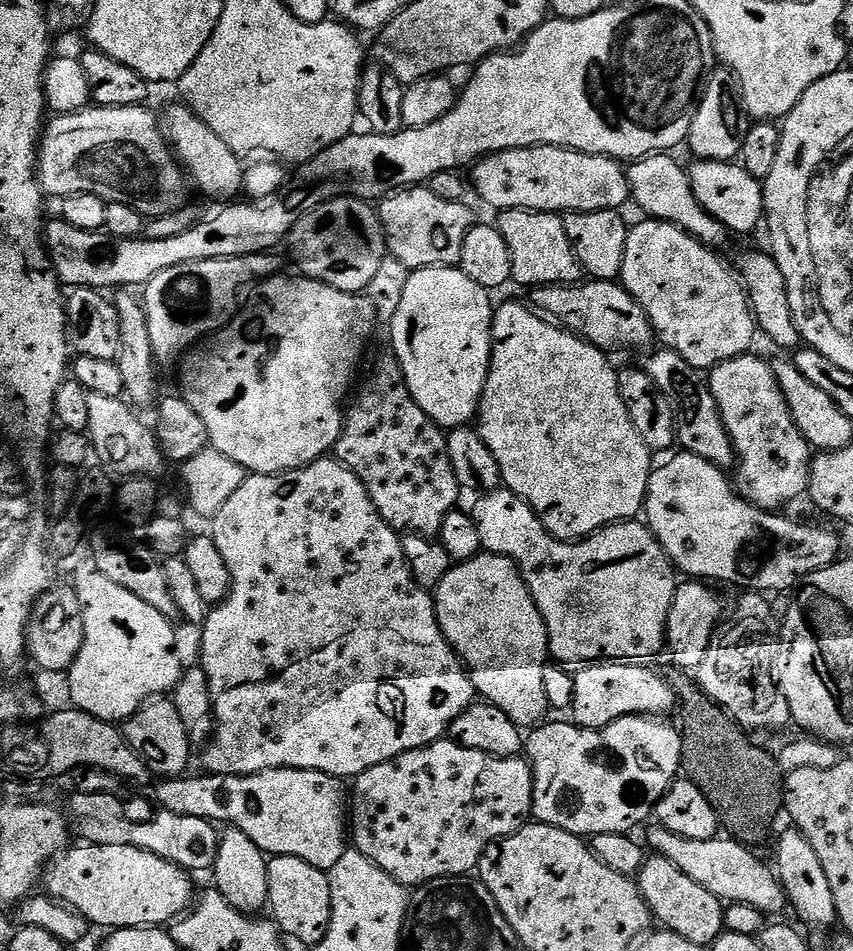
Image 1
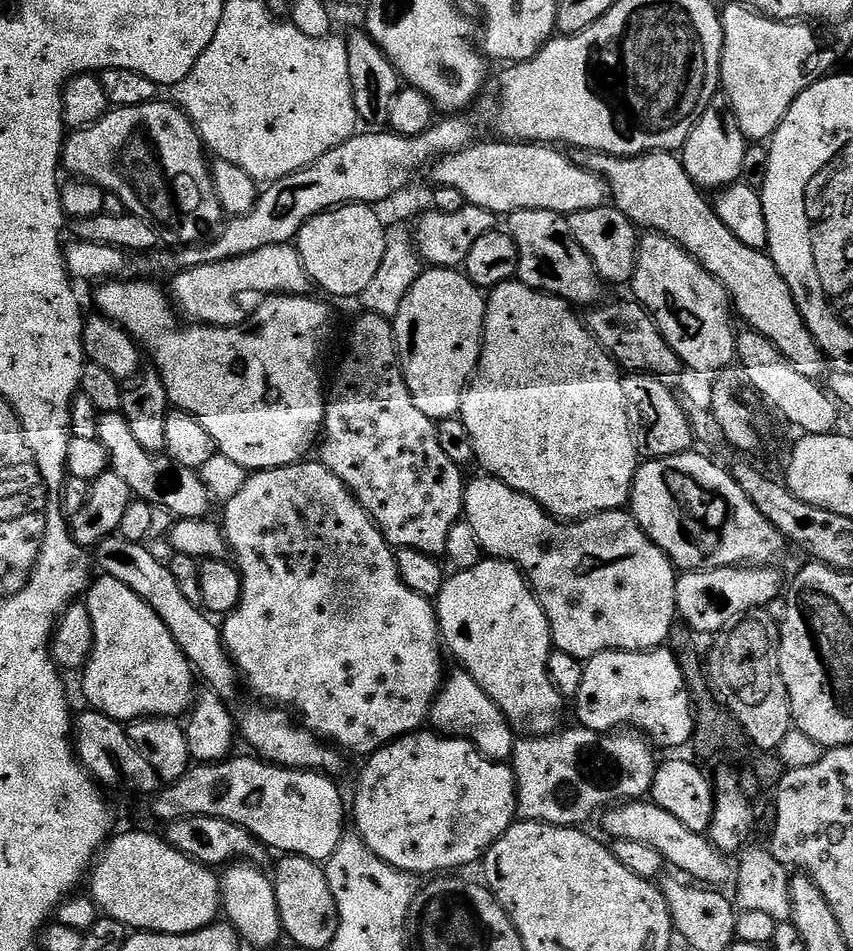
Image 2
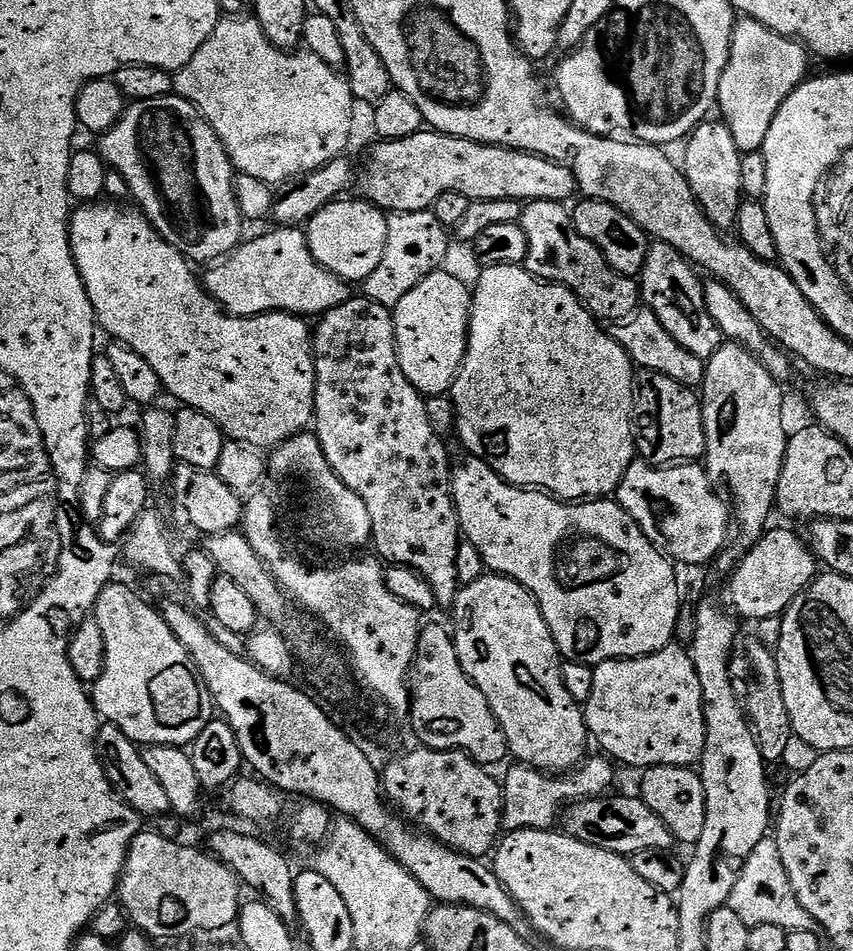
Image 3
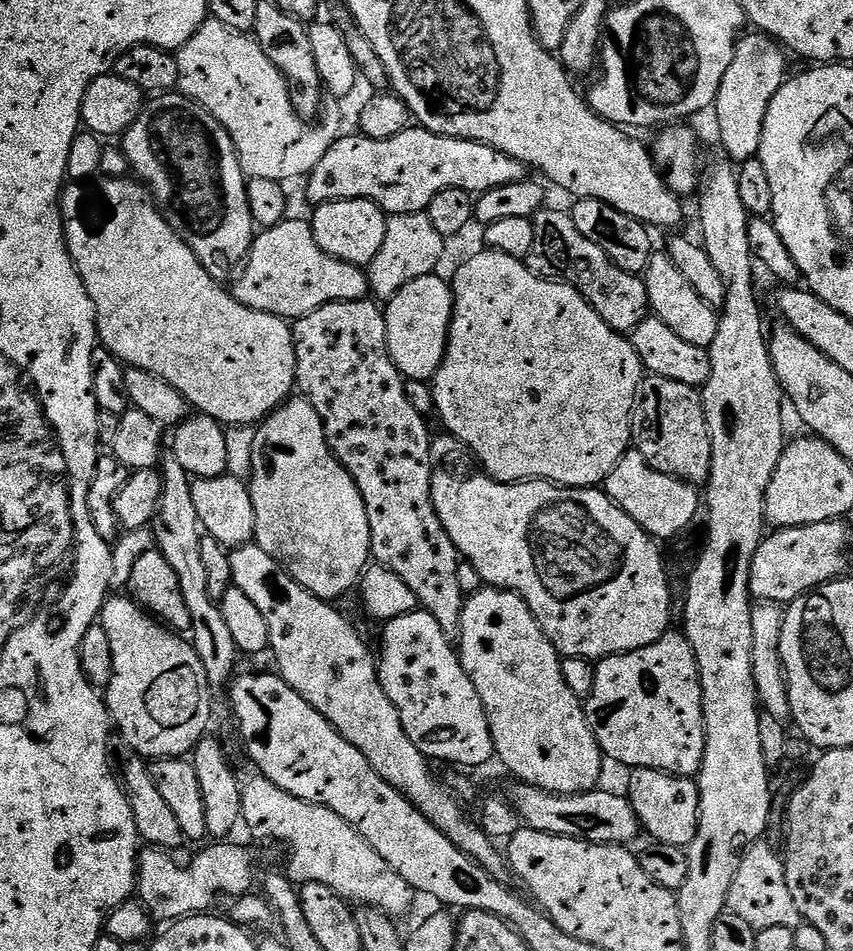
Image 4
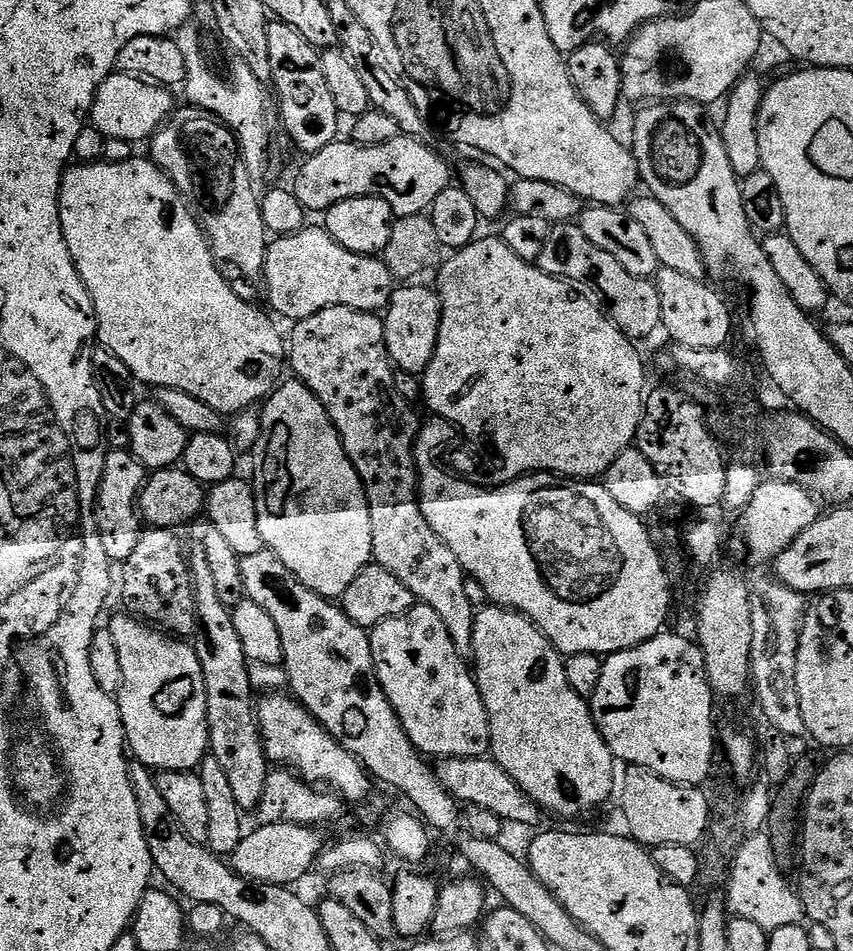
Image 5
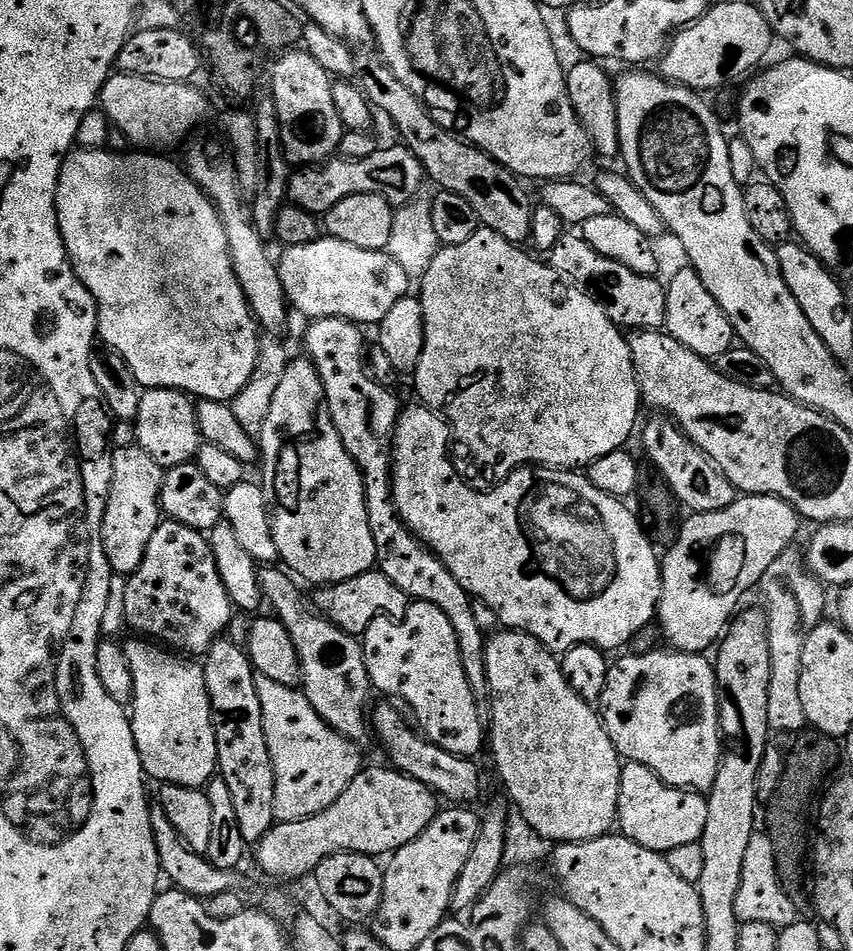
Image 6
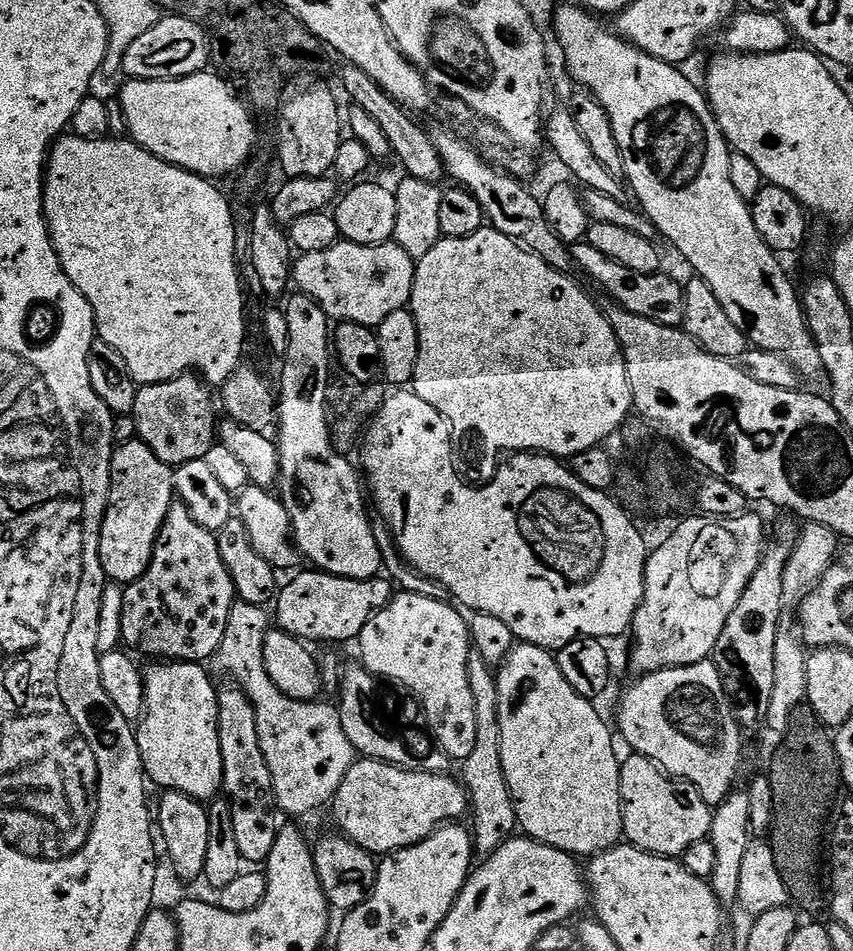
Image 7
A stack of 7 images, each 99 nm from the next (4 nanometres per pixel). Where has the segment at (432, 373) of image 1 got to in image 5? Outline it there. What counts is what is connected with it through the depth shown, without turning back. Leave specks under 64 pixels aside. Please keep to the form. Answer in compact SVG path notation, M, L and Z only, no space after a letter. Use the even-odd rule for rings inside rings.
M431 287L400 288L392 293L384 317L386 350L393 365L401 372L422 374L428 368L430 358L438 342L440 329L440 298Z

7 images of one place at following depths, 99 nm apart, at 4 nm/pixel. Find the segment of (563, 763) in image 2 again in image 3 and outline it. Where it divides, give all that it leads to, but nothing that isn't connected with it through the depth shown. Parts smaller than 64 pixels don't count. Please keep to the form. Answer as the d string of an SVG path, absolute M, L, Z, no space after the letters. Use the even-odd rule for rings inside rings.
M596 754L596 757L585 759L576 765L574 770L563 774L545 774L538 768L528 764L513 763L513 768L502 776L504 790L504 822L505 833L517 832L523 828L551 829L560 819L560 813L569 804L577 800L588 800L592 796L602 796L609 791L612 784L611 759ZM604 759L604 760L603 760Z

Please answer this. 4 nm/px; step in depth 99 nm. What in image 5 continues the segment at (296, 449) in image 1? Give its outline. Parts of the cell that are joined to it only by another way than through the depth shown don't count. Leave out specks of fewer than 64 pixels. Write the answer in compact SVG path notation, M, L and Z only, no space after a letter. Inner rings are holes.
M133 158L116 163L73 163L60 179L60 221L64 241L70 250L70 258L90 294L96 311L96 335L99 343L118 358L122 358L122 362L126 362L130 374L137 382L141 385L149 384L149 389L152 390L157 388L182 390L182 394L190 394L190 398L198 398L198 402L206 402L210 410L218 410L225 418L231 418L237 412L249 411L272 395L281 379L280 367L285 367L286 364L286 340L285 337L280 337L280 332L276 329L275 322L277 321L267 311L259 312L255 308L257 306L255 303L238 298L238 294L230 290L226 278L222 278L214 262L208 240L200 224L197 223L196 217L184 203L180 191L172 185L172 179L159 166L153 164L151 159Z

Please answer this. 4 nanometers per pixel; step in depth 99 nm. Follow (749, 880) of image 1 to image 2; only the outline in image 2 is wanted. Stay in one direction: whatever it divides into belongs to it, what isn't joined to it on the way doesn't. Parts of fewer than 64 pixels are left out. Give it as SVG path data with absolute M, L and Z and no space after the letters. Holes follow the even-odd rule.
M647 799L636 800L609 807L603 816L605 832L603 835L609 841L646 842L646 846L654 846L654 850L658 850L658 854L662 854L664 861L671 867L673 864L678 871L693 876L696 879L693 881L704 886L724 886L720 884L733 879L734 864L728 861L731 859L714 847L707 835L682 826L682 822L678 822L674 814L662 810L662 806Z

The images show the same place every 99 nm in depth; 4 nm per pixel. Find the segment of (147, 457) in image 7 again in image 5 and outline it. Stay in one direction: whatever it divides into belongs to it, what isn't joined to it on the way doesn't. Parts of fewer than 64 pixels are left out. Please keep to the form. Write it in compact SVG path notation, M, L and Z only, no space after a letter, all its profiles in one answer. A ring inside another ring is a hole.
M109 451L104 458L100 489L96 495L96 521L98 535L102 538L102 547L106 549L106 558L113 562L123 562L134 554L134 546L138 546L138 538L142 531L140 518L140 491L144 481L150 475L149 469L131 451Z

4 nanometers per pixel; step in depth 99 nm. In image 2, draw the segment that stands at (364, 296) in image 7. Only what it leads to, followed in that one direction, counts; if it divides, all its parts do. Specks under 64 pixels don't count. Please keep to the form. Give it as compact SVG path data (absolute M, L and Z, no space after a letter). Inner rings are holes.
M275 244L274 246L262 246L262 250L254 250L245 256L233 256L230 260L214 262L213 264L203 264L197 268L185 268L177 271L170 287L170 296L175 307L181 313L185 312L189 316L189 321L200 326L215 326L218 328L231 328L245 323L246 312L239 304L240 296L247 292L264 292L260 294L304 294L309 291L310 281L308 271L304 269L304 263L299 252L292 244Z

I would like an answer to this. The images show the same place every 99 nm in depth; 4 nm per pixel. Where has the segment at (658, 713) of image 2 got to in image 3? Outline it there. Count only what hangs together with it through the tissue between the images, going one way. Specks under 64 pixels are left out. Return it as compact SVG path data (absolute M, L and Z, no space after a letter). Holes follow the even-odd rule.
M669 646L649 656L633 656L626 660L604 660L593 667L592 673L594 690L590 690L588 703L583 705L584 720L588 724L589 737L600 743L601 753L637 770L654 766L687 768L704 755L706 722L702 682L698 682L692 657L683 647Z

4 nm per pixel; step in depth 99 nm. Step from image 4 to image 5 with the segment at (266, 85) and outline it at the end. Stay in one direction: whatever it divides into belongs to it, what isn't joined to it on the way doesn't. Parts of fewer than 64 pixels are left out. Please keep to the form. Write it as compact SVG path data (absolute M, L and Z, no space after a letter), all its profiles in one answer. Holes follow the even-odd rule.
M189 22L174 33L178 50L182 50L182 58L186 58L189 73L200 72L200 92L192 92L187 103L204 111L212 113L222 124L227 124L236 133L240 142L240 154L248 173L254 178L260 178L266 172L266 157L268 152L268 104L264 101L265 85L254 78L250 66L239 62L233 63L232 81L215 76L210 69L204 68L204 48L200 45L200 36L196 33L195 23Z

